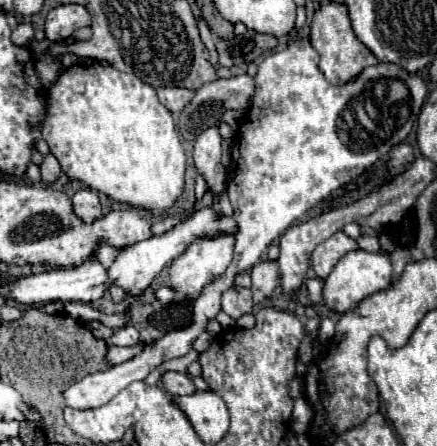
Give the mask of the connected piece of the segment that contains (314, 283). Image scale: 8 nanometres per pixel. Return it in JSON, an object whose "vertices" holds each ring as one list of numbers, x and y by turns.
{"vertices":[[308,278,308,280,306,280,306,286,308,286,308,290,314,290,314,306,322,304,322,302,324,302,324,298,322,298,324,280,322,280,322,278]]}

